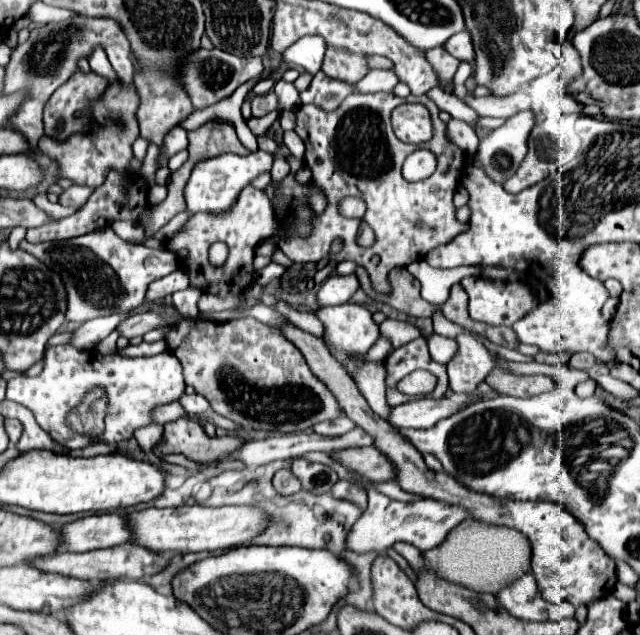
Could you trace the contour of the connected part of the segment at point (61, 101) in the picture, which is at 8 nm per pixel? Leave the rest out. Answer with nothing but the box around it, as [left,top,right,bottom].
[44,70,106,136]

